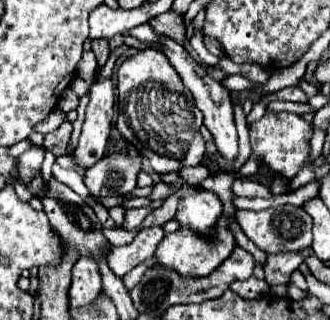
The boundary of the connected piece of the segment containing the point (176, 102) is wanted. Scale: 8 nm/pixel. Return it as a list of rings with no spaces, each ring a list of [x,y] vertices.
[[[147,48],[125,58],[117,70],[117,92],[117,130],[135,148],[139,148],[139,154],[151,162],[155,172],[177,172],[181,168],[201,164],[205,156],[205,144],[199,134],[203,114],[195,108],[191,92],[183,88],[183,80],[179,80],[163,52]]]

